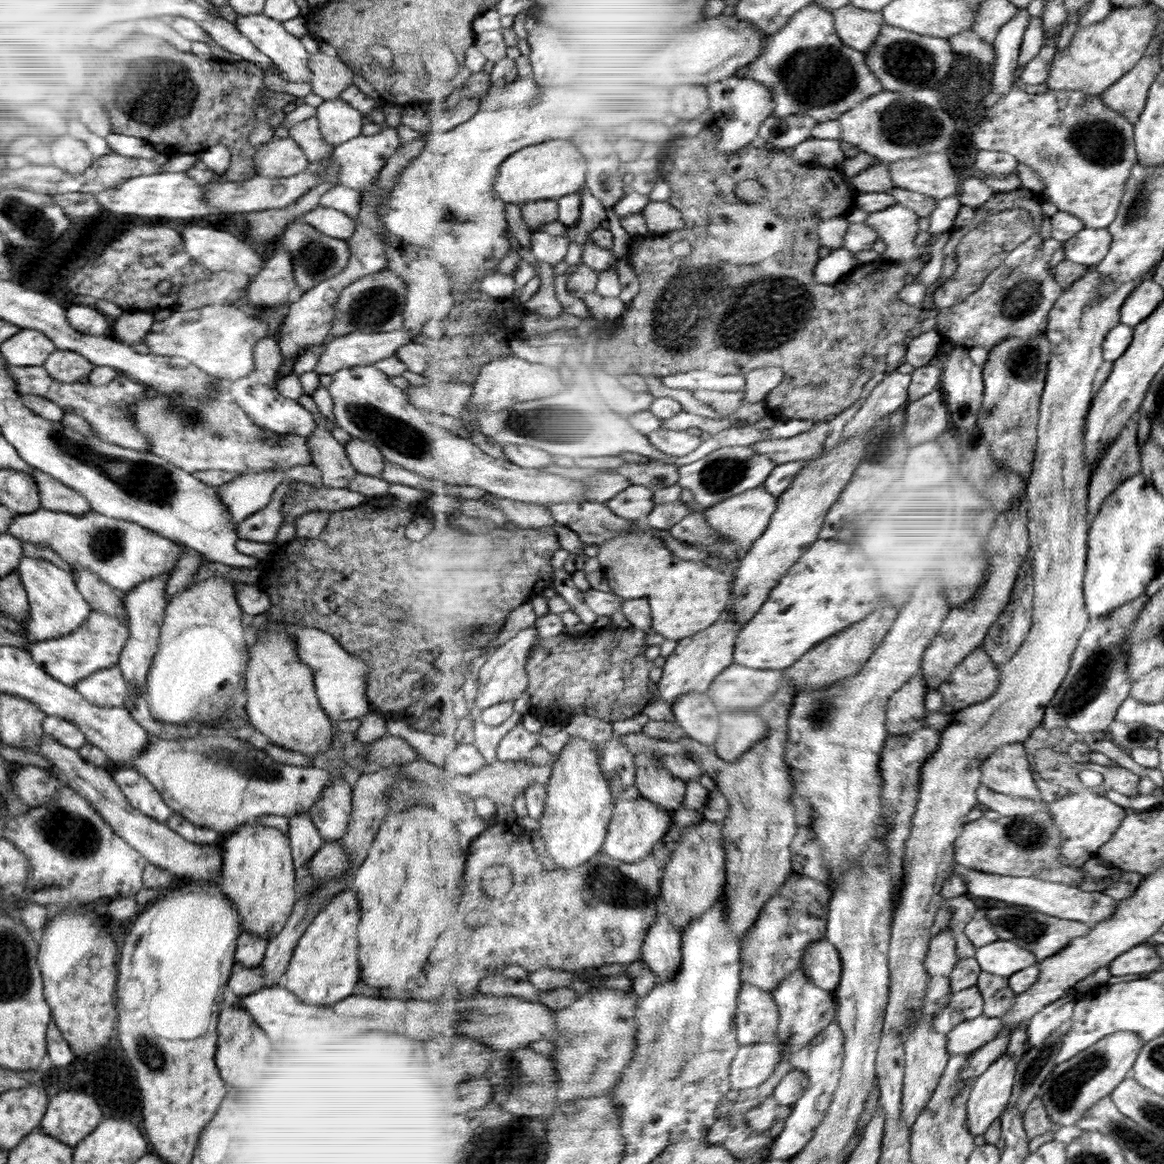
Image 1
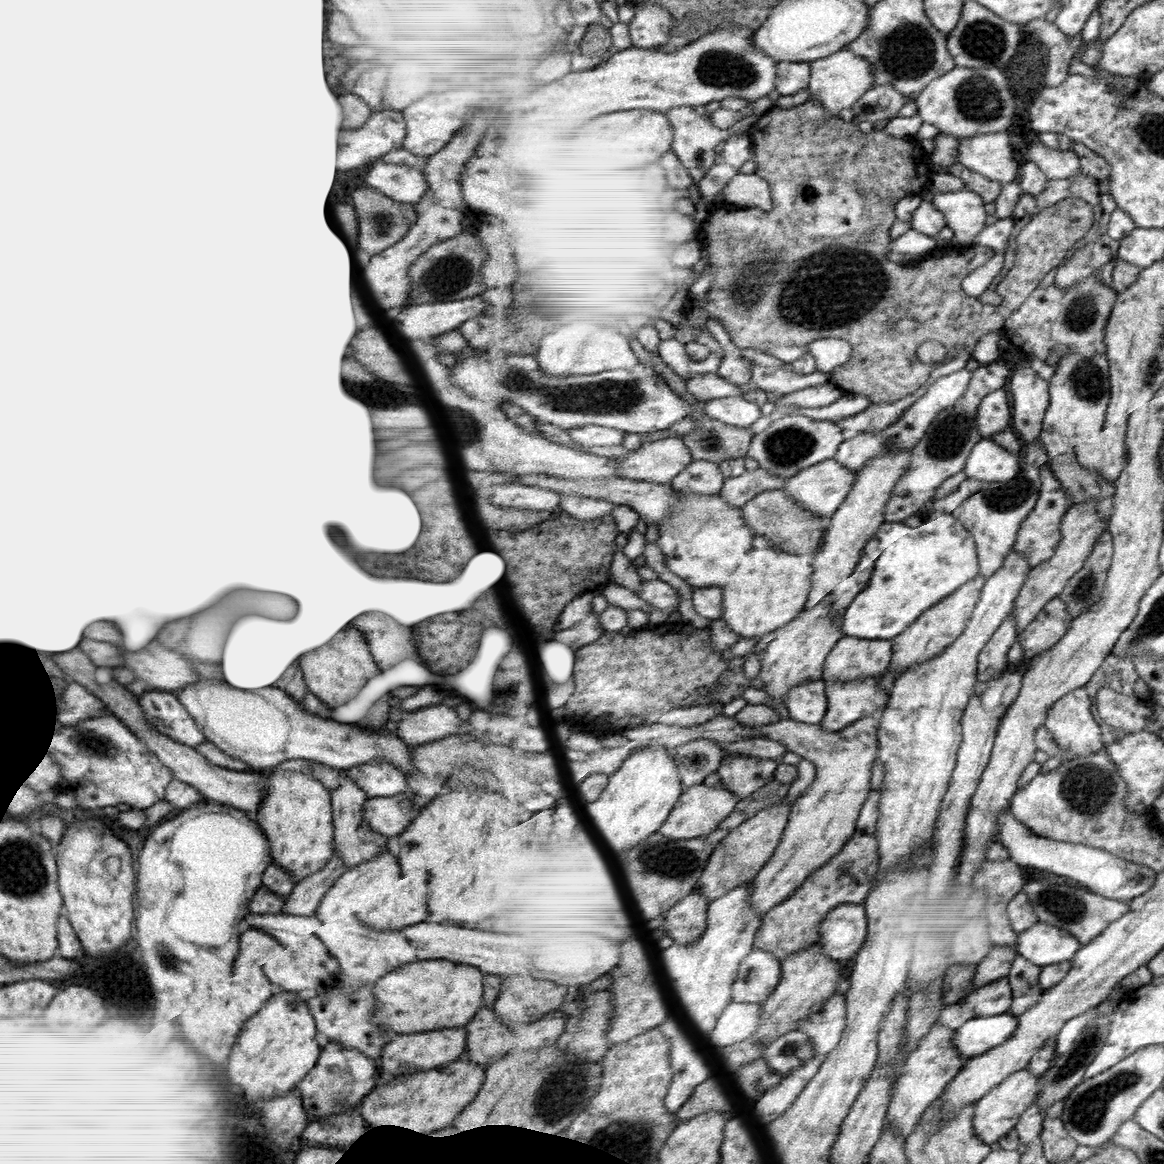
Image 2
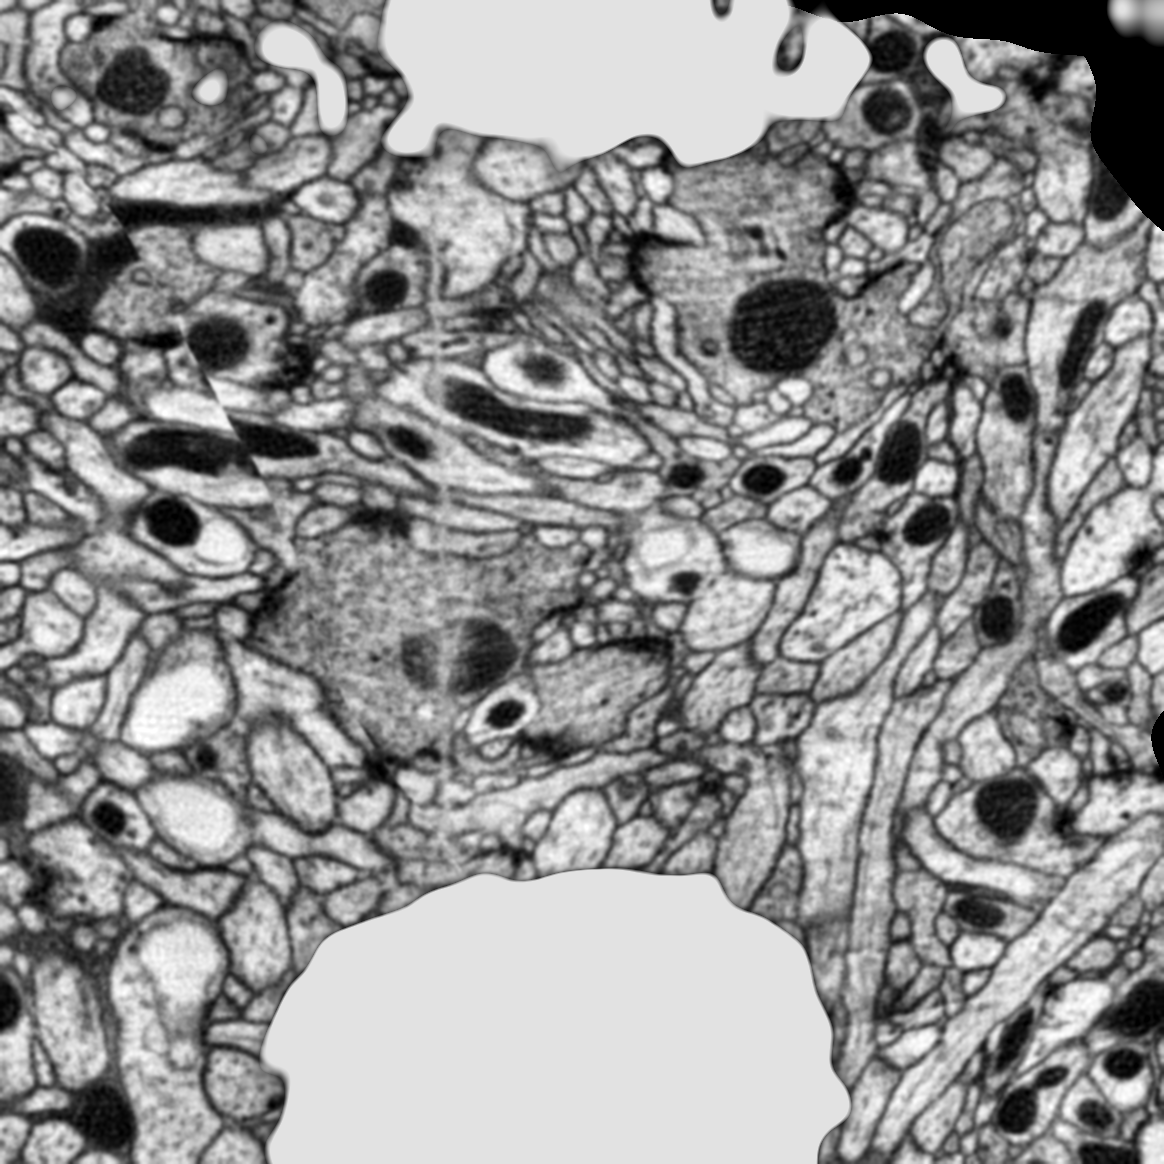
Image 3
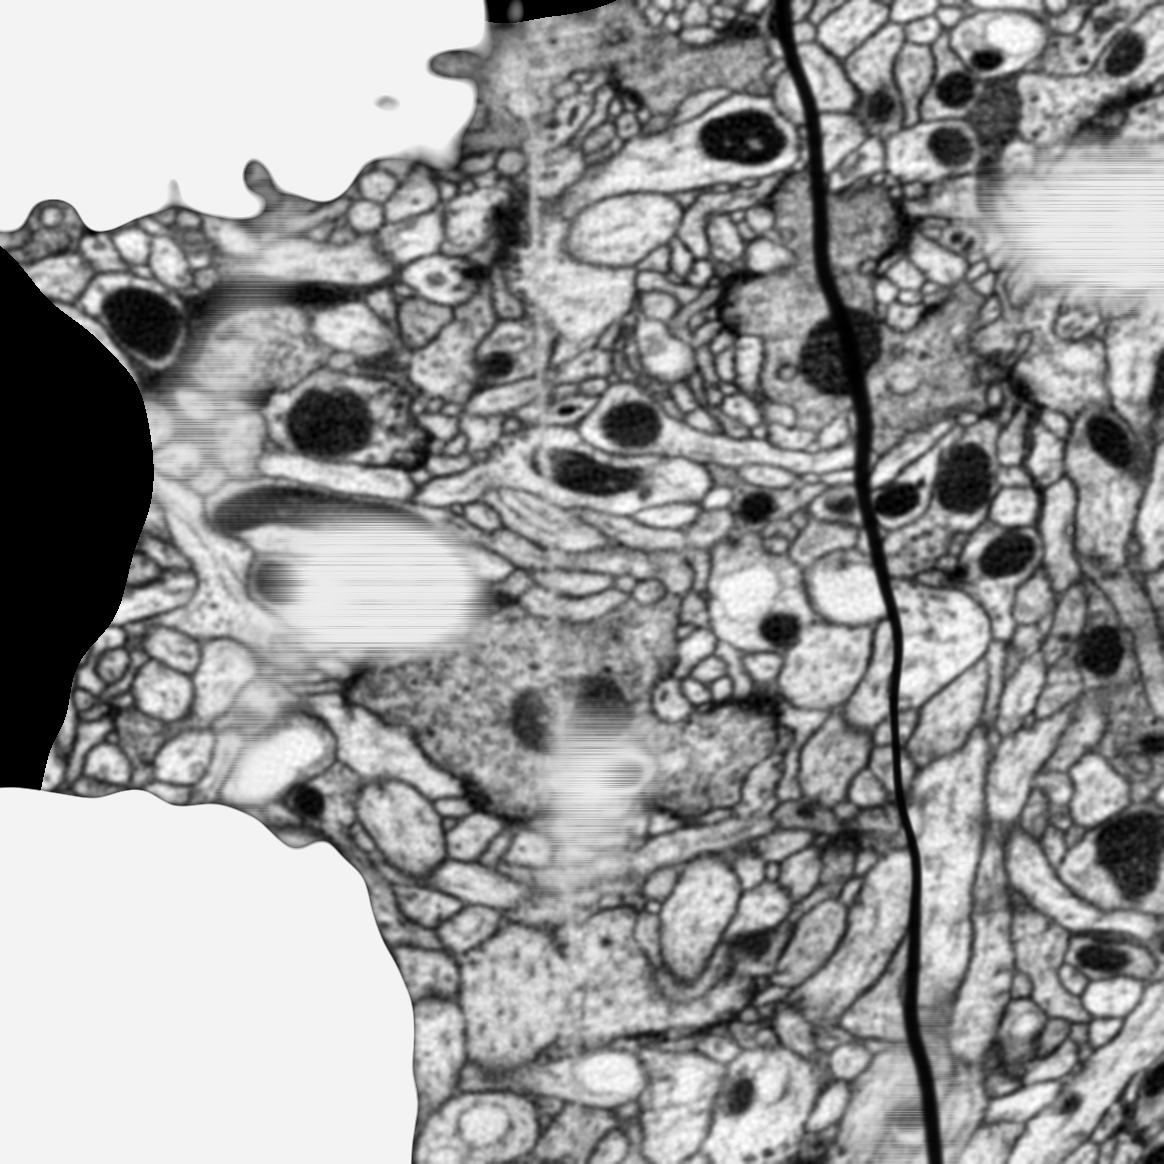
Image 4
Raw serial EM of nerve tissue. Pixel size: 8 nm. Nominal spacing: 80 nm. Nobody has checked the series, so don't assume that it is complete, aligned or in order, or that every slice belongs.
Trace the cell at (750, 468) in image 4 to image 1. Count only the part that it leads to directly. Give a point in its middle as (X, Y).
(678, 444)

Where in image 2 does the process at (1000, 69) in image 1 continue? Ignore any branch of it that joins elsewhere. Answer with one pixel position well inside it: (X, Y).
(1073, 18)

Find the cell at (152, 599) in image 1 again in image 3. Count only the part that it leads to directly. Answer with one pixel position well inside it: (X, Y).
(124, 677)

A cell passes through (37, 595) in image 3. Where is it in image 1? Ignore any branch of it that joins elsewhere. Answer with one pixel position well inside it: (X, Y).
(55, 603)

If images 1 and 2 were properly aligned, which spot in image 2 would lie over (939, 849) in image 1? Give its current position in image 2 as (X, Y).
(998, 807)

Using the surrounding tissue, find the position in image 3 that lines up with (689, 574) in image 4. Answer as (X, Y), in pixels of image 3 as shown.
(602, 525)

